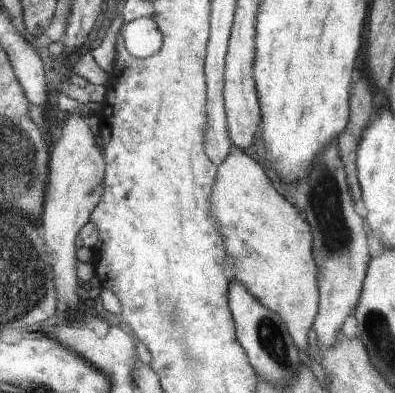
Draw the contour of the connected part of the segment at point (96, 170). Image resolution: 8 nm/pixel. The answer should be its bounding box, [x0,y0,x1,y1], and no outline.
[40,112,104,313]

